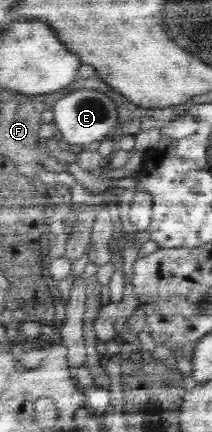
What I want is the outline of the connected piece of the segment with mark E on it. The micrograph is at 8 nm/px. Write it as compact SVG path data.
M94 89L73 91L59 99L52 107L56 135L62 145L87 145L93 141L116 137L119 126L119 110L111 97Z

